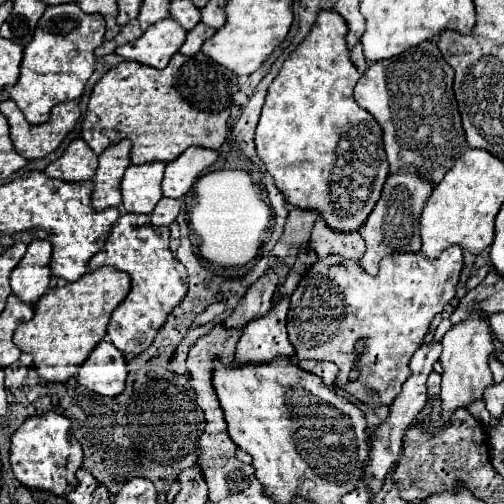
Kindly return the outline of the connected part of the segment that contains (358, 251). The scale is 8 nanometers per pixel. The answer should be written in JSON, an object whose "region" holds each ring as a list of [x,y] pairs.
{"region":[[[318,219],[310,237],[310,251],[314,251],[318,259],[324,259],[328,255],[340,255],[352,261],[360,261],[366,247],[360,233],[348,233],[348,235],[340,235],[338,231],[334,233],[324,223],[324,219]]]}

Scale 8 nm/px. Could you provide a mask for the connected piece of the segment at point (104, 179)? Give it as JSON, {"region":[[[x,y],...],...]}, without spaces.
{"region":[[[120,141],[108,147],[98,159],[98,171],[94,175],[94,193],[92,193],[92,207],[96,211],[104,211],[106,207],[120,207],[122,195],[120,195],[120,181],[130,165],[130,149],[132,141]]]}

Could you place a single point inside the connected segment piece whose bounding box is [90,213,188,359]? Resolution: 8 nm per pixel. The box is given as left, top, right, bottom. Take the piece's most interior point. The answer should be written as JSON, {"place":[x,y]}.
{"place":[159,283]}

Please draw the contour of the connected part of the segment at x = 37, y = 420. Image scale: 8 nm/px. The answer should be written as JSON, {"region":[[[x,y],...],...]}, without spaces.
{"region":[[[54,411],[28,417],[10,437],[10,467],[16,479],[28,489],[66,495],[76,487],[76,471],[82,467],[82,447],[70,433],[68,419]]]}

